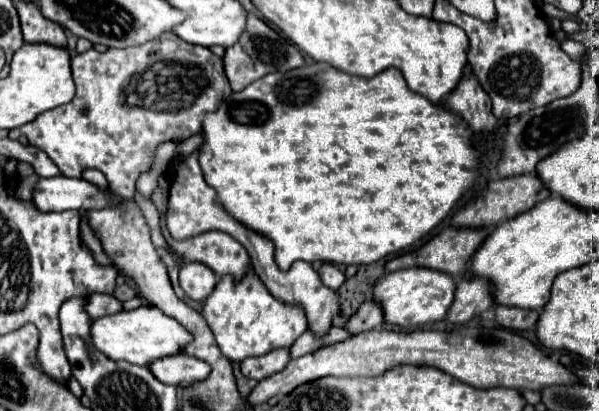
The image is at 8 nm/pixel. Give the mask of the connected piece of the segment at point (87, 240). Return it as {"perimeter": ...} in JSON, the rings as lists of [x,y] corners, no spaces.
{"perimeter":[[[82,212],[82,224],[80,224],[80,230],[82,230],[82,240],[84,240],[84,244],[86,244],[88,248],[92,248],[92,252],[94,252],[96,260],[98,260],[100,264],[112,264],[112,262],[108,260],[108,256],[104,254],[104,250],[102,250],[100,242],[96,240],[94,232],[90,230],[90,226],[88,226],[88,222],[86,222],[86,212]]]}

